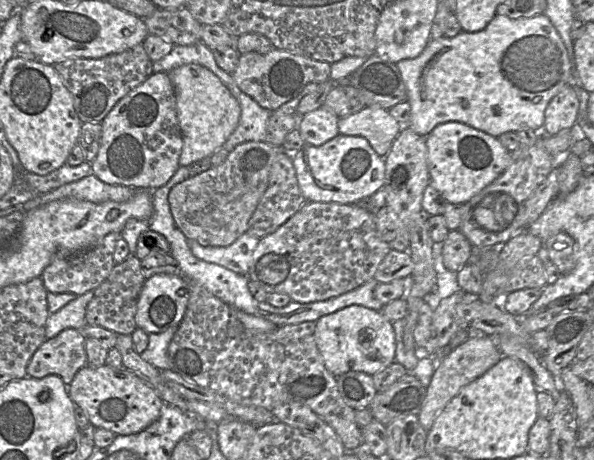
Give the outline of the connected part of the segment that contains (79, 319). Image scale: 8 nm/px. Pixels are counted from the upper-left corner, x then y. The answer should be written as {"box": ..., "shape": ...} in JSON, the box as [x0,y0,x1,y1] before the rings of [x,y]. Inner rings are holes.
{"box":[46,290,94,338],"shape":[[[91,290],[79,295],[55,313],[51,313],[46,323],[46,338],[53,338],[67,328],[81,329],[86,324],[86,308],[93,294],[94,290]]]}

